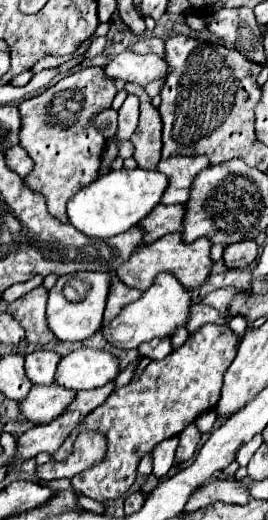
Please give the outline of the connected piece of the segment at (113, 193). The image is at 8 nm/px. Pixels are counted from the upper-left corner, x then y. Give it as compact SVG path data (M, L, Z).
M142 168L110 170L108 174L100 176L84 190L80 190L68 202L68 220L76 230L80 230L86 236L92 238L116 236L136 226L142 218L146 218L160 202L166 186L168 186L168 178L158 170L142 170Z

